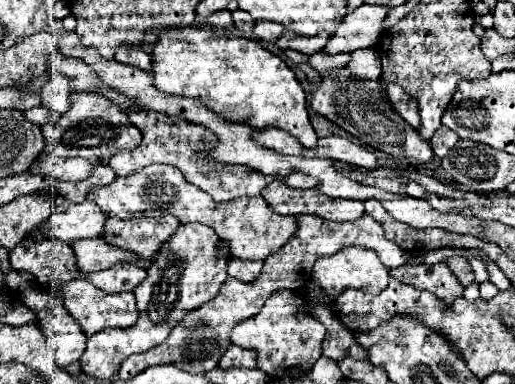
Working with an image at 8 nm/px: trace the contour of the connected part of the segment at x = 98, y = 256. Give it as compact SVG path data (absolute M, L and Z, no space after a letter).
M103 238L73 242L71 250L75 254L79 270L85 274L107 270L109 266L113 266L117 262L133 262L141 268L151 266L151 262L141 262L141 258L133 258L133 254L129 254L127 250L115 250L115 246L105 244Z

